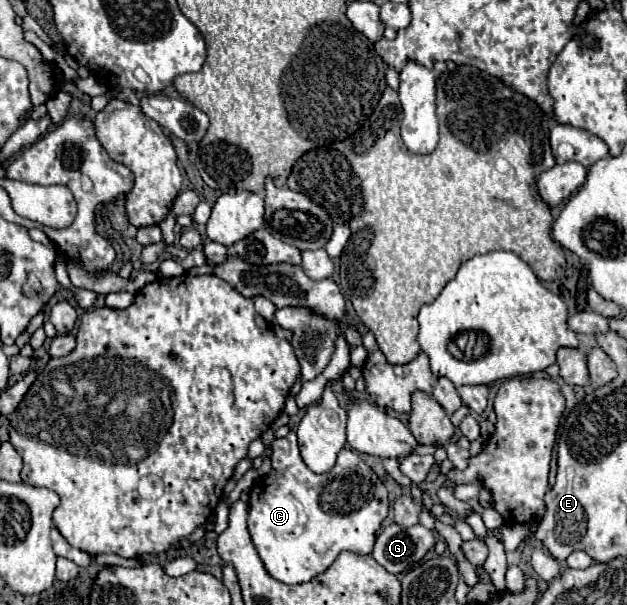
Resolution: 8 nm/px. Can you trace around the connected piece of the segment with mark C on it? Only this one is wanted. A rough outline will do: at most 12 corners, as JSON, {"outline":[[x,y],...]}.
{"outline":[[294,432],[252,486],[252,542],[302,584],[372,552],[390,504],[352,448],[314,474]]}

